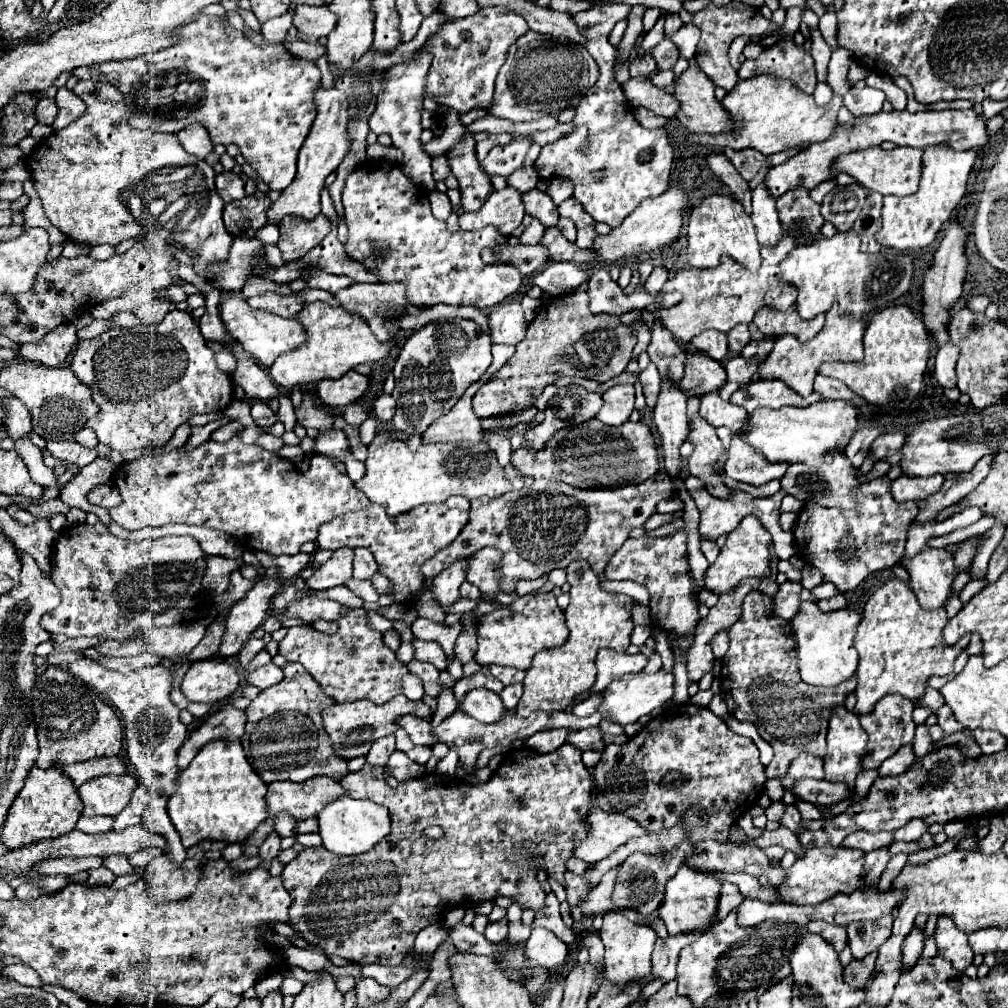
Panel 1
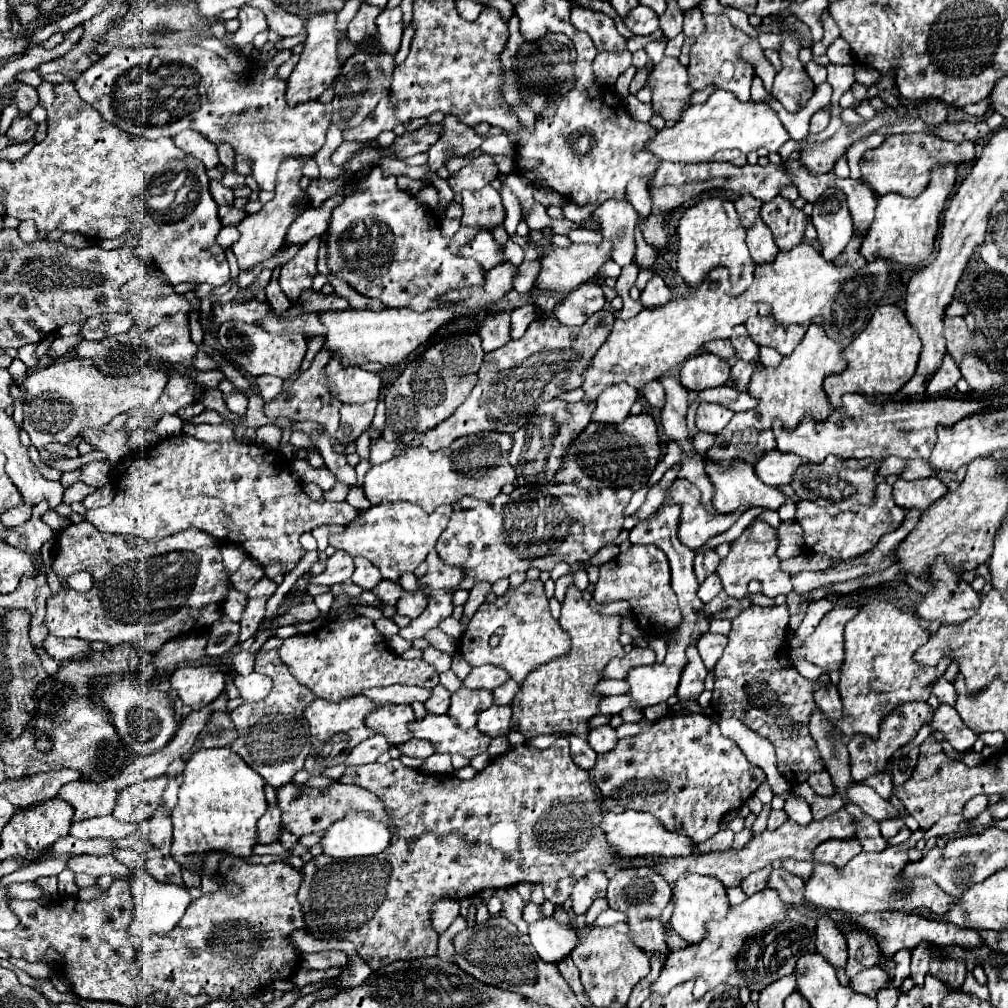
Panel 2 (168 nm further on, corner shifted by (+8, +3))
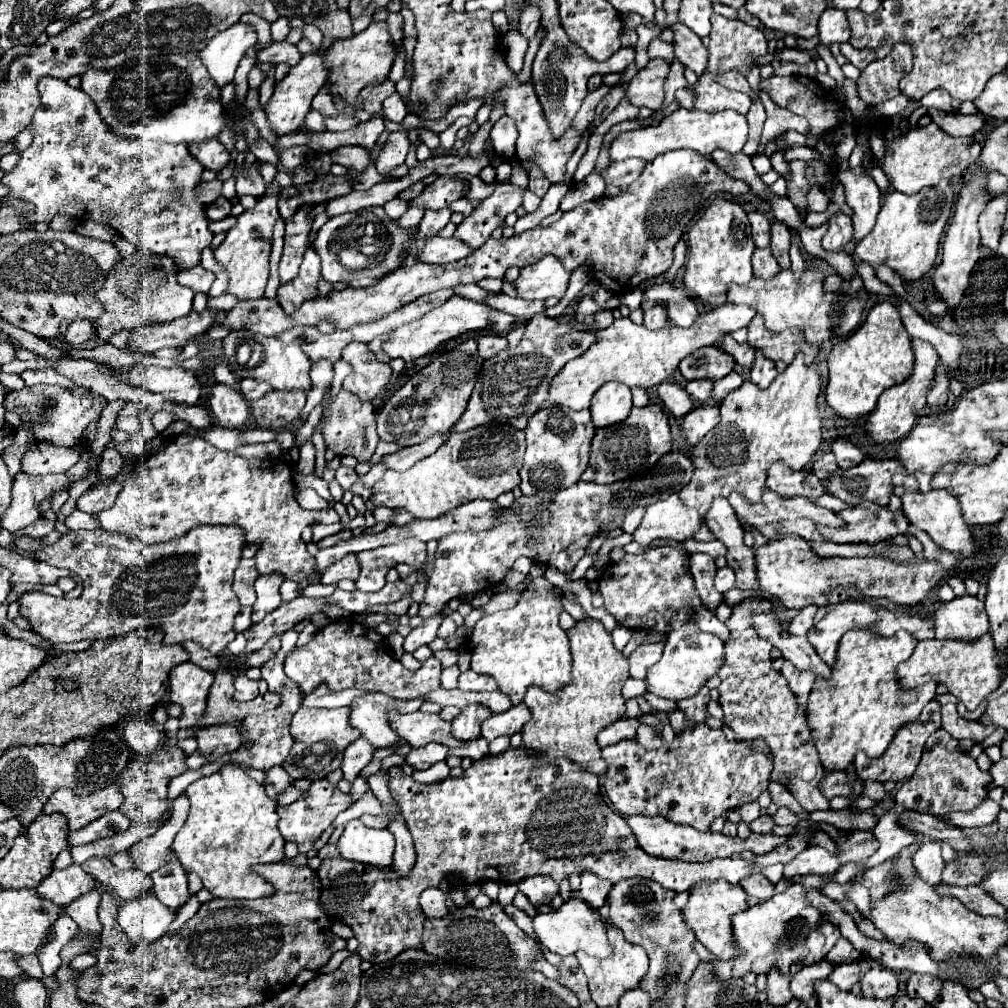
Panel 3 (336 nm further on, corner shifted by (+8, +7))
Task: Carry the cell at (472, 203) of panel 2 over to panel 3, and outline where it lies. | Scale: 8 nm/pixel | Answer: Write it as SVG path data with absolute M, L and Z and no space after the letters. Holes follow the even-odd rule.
M495 185L495 191L479 201L473 213L461 221L455 237L473 249L479 249L491 233L503 225L503 219L521 207L521 193L523 189L517 185Z

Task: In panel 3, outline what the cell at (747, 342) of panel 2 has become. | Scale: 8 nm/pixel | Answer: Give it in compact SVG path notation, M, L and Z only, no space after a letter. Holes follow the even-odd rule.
M755 349L755 361L753 361L753 367L751 367L749 377L751 377L751 381L757 383L761 389L769 387L769 383L777 377L775 363L769 361L759 349Z

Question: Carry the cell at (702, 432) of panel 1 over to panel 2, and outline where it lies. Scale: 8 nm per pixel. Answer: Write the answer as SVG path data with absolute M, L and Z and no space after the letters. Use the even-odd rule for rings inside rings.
M707 461L707 473L715 485L715 499L713 505L719 513L735 513L737 509L751 509L751 507L761 507L761 509L771 509L779 511L781 505L785 505L787 497L777 489L765 485L757 475L755 475L755 465L753 463L737 463L731 469L721 469L719 465L713 465L713 461Z

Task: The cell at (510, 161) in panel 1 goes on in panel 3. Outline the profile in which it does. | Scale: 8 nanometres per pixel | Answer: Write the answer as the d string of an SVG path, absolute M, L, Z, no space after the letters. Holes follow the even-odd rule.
M441 175L437 177L437 181L427 185L423 193L417 199L413 199L409 205L419 205L425 209L449 207L449 203L465 195L465 183L467 179L463 175Z

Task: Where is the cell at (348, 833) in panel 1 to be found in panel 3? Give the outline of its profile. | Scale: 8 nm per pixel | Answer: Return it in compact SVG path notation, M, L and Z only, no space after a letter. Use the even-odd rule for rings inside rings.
M361 819L349 821L337 843L341 857L375 867L391 867L393 847L395 839L387 829L367 827Z

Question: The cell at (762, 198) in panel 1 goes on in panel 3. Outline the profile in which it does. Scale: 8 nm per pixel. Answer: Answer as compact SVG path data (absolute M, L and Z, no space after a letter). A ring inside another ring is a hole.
M755 249L753 253L753 273L763 279L771 279L779 271L779 265L771 249Z

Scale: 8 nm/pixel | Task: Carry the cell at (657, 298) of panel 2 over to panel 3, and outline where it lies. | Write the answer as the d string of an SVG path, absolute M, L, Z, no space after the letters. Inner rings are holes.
M655 305L655 307L647 309L643 325L647 325L649 329L659 329L659 327L667 325L667 311L665 311L665 307L663 305Z

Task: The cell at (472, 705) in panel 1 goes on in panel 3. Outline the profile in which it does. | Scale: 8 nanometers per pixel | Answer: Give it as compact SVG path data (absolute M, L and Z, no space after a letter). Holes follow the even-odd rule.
M525 703L521 705L513 705L511 709L507 709L505 713L491 713L489 719L483 721L481 725L481 735L487 741L493 741L499 735L513 735L519 733L521 727L531 719L531 711Z

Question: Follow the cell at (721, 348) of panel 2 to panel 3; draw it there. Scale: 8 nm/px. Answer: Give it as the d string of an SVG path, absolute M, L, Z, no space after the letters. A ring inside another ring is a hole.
M725 337L721 349L727 351L727 353L729 353L729 355L739 363L739 365L743 365L743 367L749 367L749 365L753 363L755 351L753 351L753 347L749 347L747 343L739 345L737 341L733 341L733 337Z

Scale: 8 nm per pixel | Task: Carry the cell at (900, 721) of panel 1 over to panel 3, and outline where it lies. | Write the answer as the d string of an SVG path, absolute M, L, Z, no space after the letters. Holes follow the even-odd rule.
M933 699L933 701L929 701L927 705L925 705L925 709L921 711L921 717L917 719L917 721L913 721L913 723L909 723L909 725L903 725L897 733L895 733L895 737L893 737L893 741L889 743L889 749L881 755L881 757L867 757L865 753L857 753L855 755L855 769L857 769L857 777L859 779L863 779L863 781L867 781L867 779L871 779L871 781L895 781L895 783L899 783L899 781L907 781L911 775L913 775L913 771L917 769L917 763L919 763L919 759L921 759L921 753L923 753L923 747L925 747L925 741L927 741L927 737L933 733L933 731L937 731L941 727L941 705Z

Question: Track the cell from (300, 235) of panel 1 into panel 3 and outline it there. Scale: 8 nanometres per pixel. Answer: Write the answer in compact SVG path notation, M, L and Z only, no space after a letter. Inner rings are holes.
M309 247L303 255L303 263L299 267L297 277L289 285L279 287L277 301L285 309L285 313L293 313L295 309L299 309L299 305L303 301L307 301L319 293L317 291L317 283L321 277L321 265L319 263L321 261L319 261L315 249Z

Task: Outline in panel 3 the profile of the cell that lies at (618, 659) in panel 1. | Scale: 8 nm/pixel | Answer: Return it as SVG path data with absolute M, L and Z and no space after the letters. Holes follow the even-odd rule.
M645 643L639 645L631 655L629 655L629 665L631 665L631 677L633 679L643 679L645 671L649 665L657 663L663 653L663 643Z

